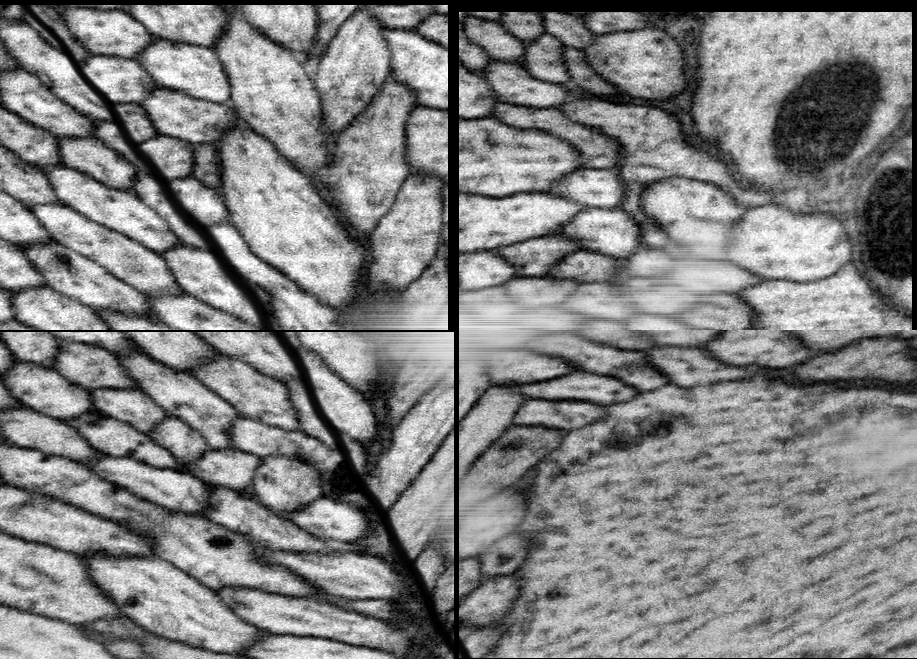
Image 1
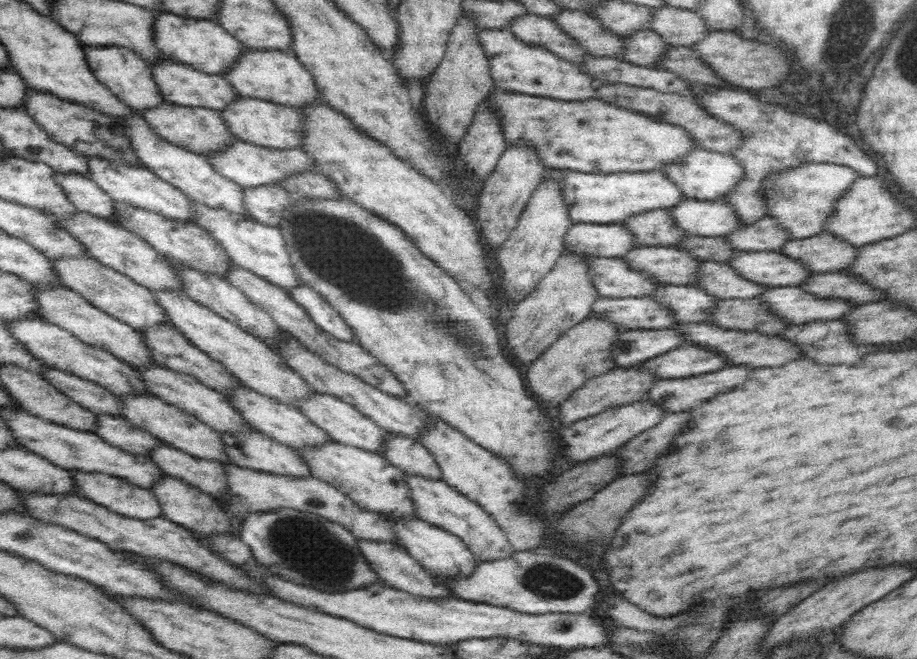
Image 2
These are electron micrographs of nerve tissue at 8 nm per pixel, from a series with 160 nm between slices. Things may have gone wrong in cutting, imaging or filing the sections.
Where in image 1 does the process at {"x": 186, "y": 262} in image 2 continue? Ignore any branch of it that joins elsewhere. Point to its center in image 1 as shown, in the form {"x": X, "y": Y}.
{"x": 89, "y": 155}

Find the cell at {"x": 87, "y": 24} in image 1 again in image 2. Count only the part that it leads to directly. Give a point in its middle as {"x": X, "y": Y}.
{"x": 202, "y": 44}

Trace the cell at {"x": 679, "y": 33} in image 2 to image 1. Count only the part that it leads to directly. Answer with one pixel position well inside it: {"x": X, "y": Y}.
{"x": 571, "y": 31}

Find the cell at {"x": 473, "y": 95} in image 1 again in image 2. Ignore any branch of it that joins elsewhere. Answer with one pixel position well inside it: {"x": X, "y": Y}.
{"x": 517, "y": 68}

